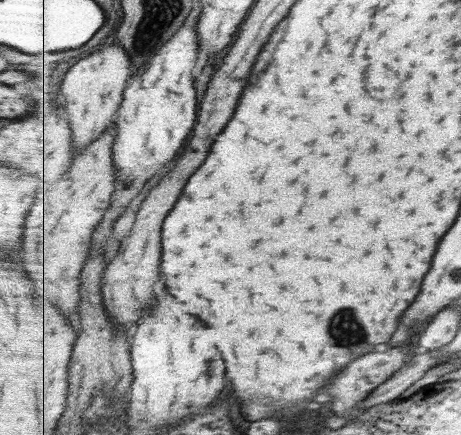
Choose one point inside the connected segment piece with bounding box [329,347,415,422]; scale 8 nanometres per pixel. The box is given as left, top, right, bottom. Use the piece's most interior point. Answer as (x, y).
(350, 388)

